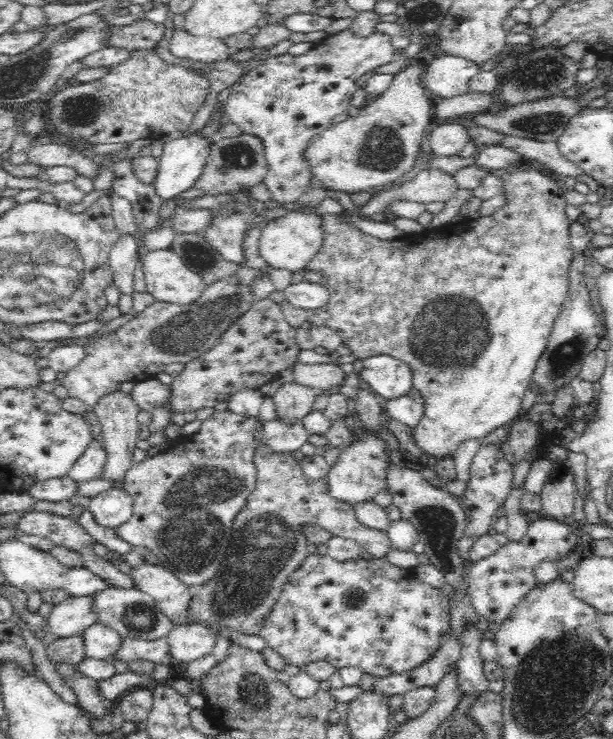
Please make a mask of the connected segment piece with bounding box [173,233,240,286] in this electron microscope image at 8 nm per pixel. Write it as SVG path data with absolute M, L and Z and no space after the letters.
M198 233L178 234L173 240L174 252L183 260L186 268L192 269L198 273L206 286L214 284L214 282L220 282L224 278L230 278L235 276L240 264L227 261L221 254L212 248Z

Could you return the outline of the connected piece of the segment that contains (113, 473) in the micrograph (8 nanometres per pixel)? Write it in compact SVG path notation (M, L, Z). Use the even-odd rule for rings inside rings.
M120 389L110 391L108 394L104 393L104 396L101 396L96 401L96 404L90 408L90 411L96 416L100 426L102 426L103 442L101 443L107 454L106 466L104 466L100 478L108 478L115 485L122 480L124 473L132 465L132 453L135 449L136 434L138 434L140 426L138 422L138 412L140 410L141 408L138 407L131 393L124 393Z

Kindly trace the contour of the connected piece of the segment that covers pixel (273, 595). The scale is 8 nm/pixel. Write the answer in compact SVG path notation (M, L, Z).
M258 441L255 445L255 456L254 456L255 467L257 468L257 482L256 488L252 495L246 501L245 508L237 515L236 521L233 523L233 532L229 539L229 548L227 551L227 556L224 557L224 562L222 562L222 567L218 572L216 572L216 577L206 584L193 590L191 595L191 601L189 604L189 622L193 624L199 624L200 626L205 626L206 628L211 628L215 630L216 633L226 633L229 630L230 633L240 633L246 636L260 635L260 630L264 628L264 620L266 616L270 616L274 604L278 602L280 594L284 591L284 586L289 582L289 577L296 572L298 568L302 567L306 557L310 555L309 543L307 542L306 536L304 535L304 530L307 527L319 527L326 529L327 532L331 533L332 537L343 537L349 540L354 540L363 553L367 552L372 555L372 557L378 559L388 555L390 550L393 550L390 538L384 530L377 530L376 528L367 528L361 521L357 518L355 514L355 506L349 504L349 502L342 502L340 500L334 499L328 491L328 477L323 476L322 478L310 479L306 476L306 473L302 470L300 466L300 461L295 459L291 452L274 452L268 445L264 444L262 441Z

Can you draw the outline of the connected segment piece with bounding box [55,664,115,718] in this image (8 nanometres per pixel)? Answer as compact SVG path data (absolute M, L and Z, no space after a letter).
M58 664L55 667L60 676L62 676L62 680L65 680L68 686L74 690L78 700L81 702L81 706L92 714L101 718L102 714L110 708L110 705L115 703L114 701L110 702L99 696L97 693L97 682L89 678L77 676L74 664L70 666L67 664Z

